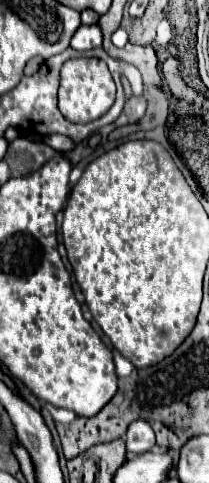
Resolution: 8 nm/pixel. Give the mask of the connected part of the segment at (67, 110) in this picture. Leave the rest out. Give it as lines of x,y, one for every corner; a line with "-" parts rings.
70,59
62,67
62,79
58,89
58,108
68,121
86,124
102,117
114,103
116,85
102,59

